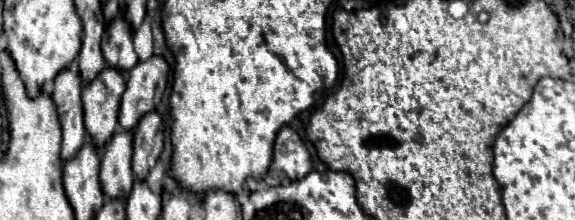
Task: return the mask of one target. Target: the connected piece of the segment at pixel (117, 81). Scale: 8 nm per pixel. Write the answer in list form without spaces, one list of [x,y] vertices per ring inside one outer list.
[[[106,67],[82,89],[84,125],[92,137],[92,143],[98,147],[102,147],[116,133],[120,97],[124,89],[124,73],[116,67]]]

